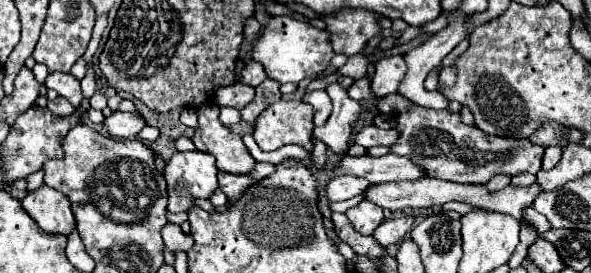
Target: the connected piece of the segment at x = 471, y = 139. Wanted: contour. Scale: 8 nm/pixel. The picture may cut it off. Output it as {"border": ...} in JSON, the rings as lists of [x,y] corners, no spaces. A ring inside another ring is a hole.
{"border":[[[413,104],[411,110],[397,114],[393,120],[399,138],[389,148],[391,154],[405,154],[407,158],[413,158],[413,162],[417,162],[429,178],[441,178],[457,184],[487,184],[497,174],[537,174],[541,169],[543,146],[535,146],[529,140],[485,134],[483,130],[477,130],[477,126],[465,124],[461,114],[451,112],[449,108],[429,110]]]}

